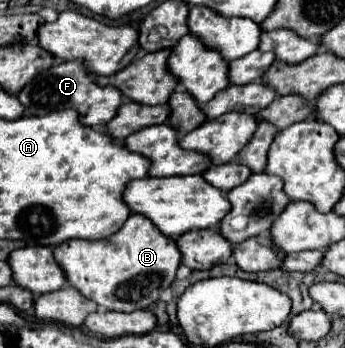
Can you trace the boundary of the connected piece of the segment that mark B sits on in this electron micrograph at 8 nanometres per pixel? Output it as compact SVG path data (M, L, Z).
M131 214L123 228L115 232L109 238L103 240L67 240L59 246L55 246L55 258L59 266L65 270L67 280L85 296L95 300L99 306L105 306L107 310L117 310L117 312L133 312L133 310L143 310L151 306L153 302L159 300L159 294L169 288L175 280L175 272L181 264L181 252L177 248L177 242L173 238L161 236L159 228L151 224L145 216Z

